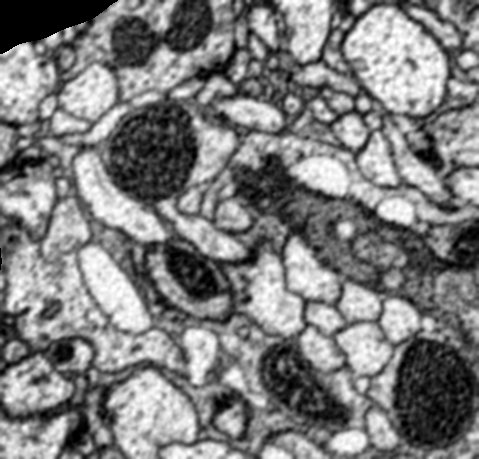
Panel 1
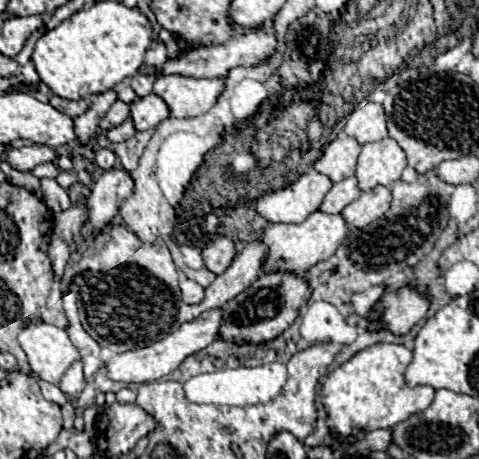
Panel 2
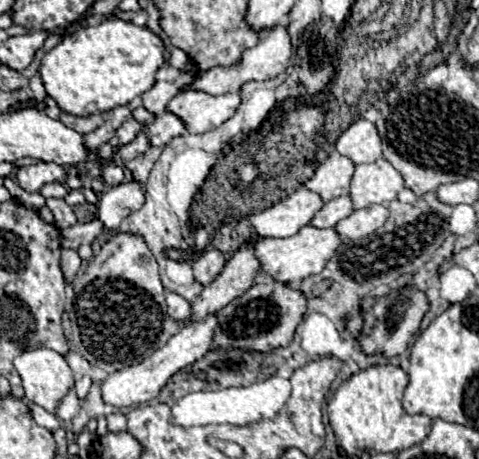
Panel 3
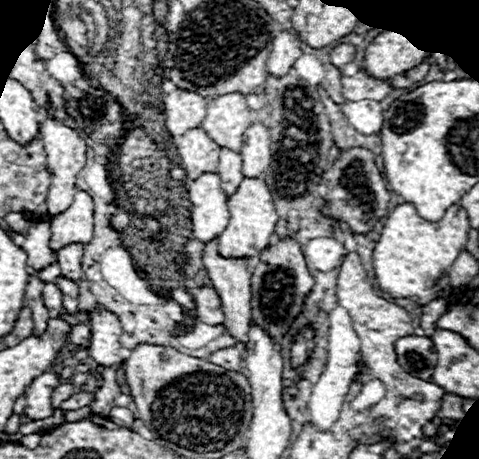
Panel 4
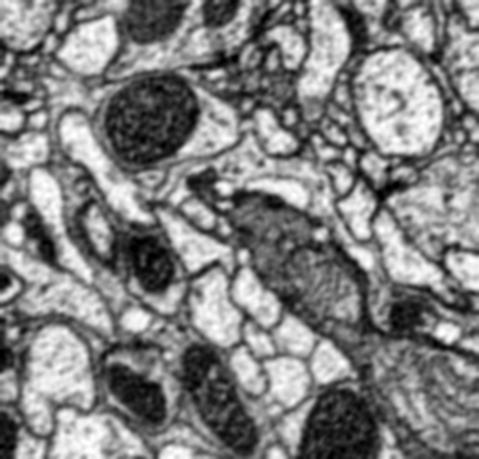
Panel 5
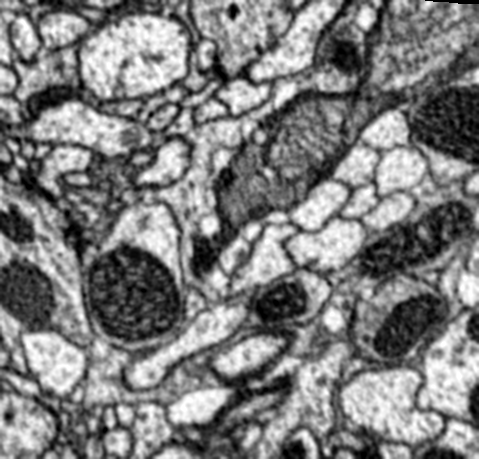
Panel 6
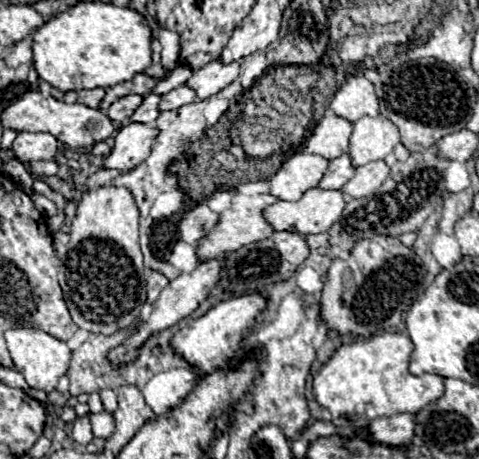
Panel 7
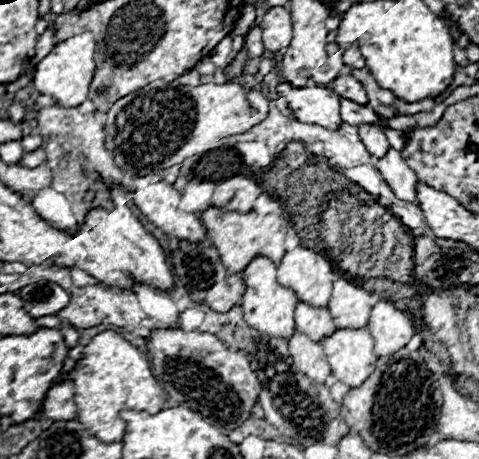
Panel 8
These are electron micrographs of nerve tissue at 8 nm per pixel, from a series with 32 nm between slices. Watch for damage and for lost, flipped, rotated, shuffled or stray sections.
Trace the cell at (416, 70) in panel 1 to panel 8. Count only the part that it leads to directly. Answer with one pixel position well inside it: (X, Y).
(408, 49)

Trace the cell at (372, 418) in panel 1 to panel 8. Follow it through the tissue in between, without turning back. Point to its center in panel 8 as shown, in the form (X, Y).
(352, 455)

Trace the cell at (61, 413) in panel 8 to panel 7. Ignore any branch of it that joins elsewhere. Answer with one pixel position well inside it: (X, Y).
(398, 430)

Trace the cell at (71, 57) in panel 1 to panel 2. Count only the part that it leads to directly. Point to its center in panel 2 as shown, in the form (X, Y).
(6, 361)

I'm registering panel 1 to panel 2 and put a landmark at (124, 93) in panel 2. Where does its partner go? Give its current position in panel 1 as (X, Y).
(362, 105)

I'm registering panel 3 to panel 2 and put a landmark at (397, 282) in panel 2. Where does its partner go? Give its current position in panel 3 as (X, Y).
(389, 293)

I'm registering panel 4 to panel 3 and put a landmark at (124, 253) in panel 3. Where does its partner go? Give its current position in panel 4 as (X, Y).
(148, 370)

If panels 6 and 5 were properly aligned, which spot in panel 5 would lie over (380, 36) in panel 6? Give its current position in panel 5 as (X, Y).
(424, 349)

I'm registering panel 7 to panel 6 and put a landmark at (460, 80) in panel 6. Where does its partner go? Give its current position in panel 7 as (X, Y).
(419, 51)

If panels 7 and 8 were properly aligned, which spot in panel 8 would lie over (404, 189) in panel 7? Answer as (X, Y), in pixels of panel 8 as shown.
(299, 399)

